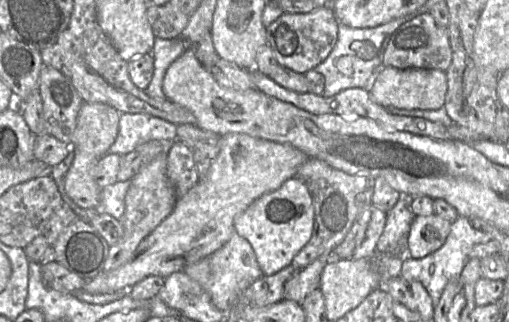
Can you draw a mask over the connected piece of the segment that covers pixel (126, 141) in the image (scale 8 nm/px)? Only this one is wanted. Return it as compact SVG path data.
M119 113L118 134L108 153L121 156L151 140L171 143L177 140L176 127L167 120L147 114Z

